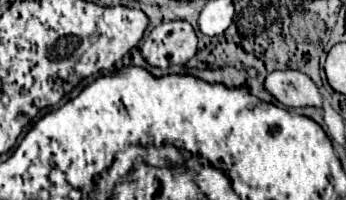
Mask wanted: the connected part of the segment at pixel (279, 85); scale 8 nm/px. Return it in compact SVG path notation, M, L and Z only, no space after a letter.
M276 71L266 77L266 89L286 107L322 107L324 97L314 81L300 71Z

